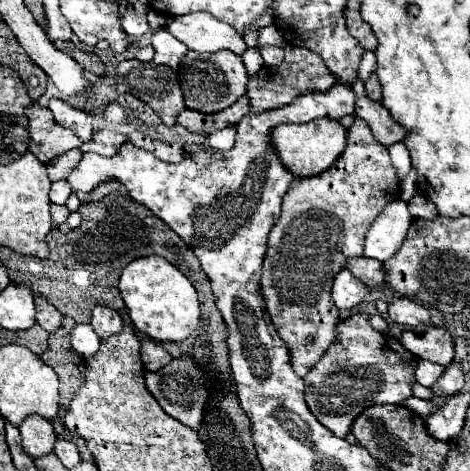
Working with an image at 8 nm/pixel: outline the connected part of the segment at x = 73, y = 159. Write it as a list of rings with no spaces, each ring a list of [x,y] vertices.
[[[68,152],[68,154],[76,155],[64,154],[64,156],[60,156],[60,158],[56,158],[46,165],[48,178],[52,182],[68,178],[68,174],[79,164],[82,158],[82,152]]]

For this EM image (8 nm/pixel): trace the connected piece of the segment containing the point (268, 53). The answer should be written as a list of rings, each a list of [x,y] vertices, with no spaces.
[[[266,46],[266,48],[262,48],[260,54],[262,54],[262,58],[264,58],[264,62],[268,66],[278,66],[284,60],[284,50],[282,48],[270,48],[270,46]]]

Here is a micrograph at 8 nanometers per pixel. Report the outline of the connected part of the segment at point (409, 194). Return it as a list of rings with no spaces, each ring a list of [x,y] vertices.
[[[412,167],[410,174],[406,177],[406,180],[401,184],[400,198],[408,202],[417,192],[417,173],[415,168]]]

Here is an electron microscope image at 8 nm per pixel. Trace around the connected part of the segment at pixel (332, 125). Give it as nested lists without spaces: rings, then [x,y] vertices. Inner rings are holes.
[[[318,118],[300,126],[278,124],[276,128],[272,128],[270,144],[278,152],[278,158],[286,166],[286,170],[294,174],[294,178],[310,178],[322,174],[338,160],[338,156],[346,148],[346,130],[342,128],[342,124],[338,124],[338,120],[330,118]]]

